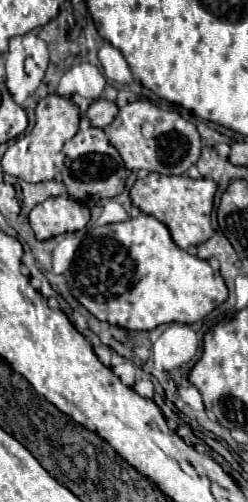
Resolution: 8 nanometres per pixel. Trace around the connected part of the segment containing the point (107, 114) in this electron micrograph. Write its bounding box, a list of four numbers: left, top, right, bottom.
[86,99,118,129]

